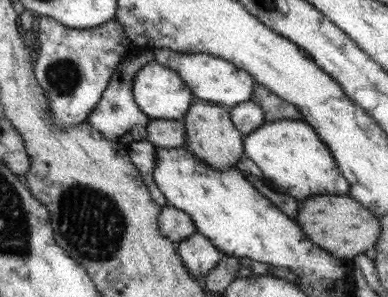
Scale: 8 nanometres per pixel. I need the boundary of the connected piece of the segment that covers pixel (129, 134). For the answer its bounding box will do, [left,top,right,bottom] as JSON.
[87,49,155,145]

